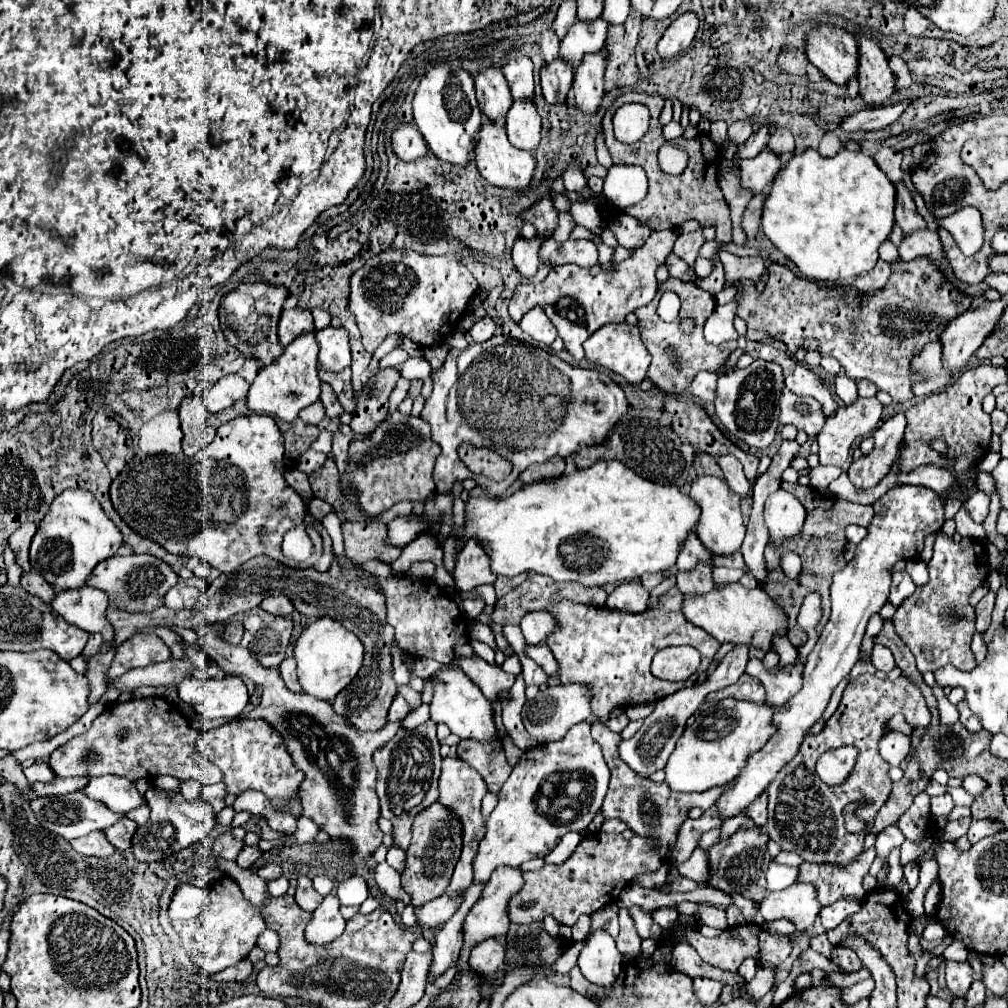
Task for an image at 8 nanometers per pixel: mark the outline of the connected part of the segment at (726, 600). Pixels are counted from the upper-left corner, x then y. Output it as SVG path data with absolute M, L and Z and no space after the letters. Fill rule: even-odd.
M728 583L722 587L714 587L710 593L704 595L684 595L682 613L690 623L702 627L720 643L734 643L734 645L750 645L756 649L770 651L772 637L786 635L786 615L784 611L766 595L762 589L746 589L740 583Z

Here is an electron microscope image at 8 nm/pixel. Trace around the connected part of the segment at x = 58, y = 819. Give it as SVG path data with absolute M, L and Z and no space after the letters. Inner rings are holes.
M78 791L68 793L68 795L54 795L54 797L36 797L30 801L30 807L32 807L36 819L42 823L42 827L46 827L48 831L52 831L68 841L88 835L90 831L102 831L102 829L110 827L112 823L116 823L120 817L124 817L124 815L112 813L102 803L88 799L86 795L82 795Z

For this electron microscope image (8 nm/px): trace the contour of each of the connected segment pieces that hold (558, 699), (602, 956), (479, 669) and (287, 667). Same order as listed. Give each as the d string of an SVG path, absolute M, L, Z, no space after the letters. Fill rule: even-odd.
M568 683L568 685L556 685L540 691L536 699L526 701L522 709L522 721L526 725L526 731L538 741L538 743L550 743L556 739L562 739L562 735L576 723L586 721L592 715L590 709L590 687L580 683Z
M594 931L580 953L578 967L582 975L602 987L612 987L622 969L622 955L606 931Z
M478 655L458 657L456 665L480 687L480 691L484 693L484 697L490 699L490 701L496 701L498 693L502 689L510 689L512 683L514 683L514 675L502 671L496 665L488 665Z
M294 657L284 659L278 669L280 669L280 675L282 675L282 679L284 679L284 685L286 685L288 689L292 689L294 693L300 693L302 689L300 689L298 681L296 681L296 661L294 661Z

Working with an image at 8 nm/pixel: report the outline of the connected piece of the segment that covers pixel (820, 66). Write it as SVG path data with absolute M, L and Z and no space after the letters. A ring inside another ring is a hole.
M832 23L814 27L806 35L804 49L808 61L832 83L846 85L852 77L856 77L858 43L848 31L838 29Z

